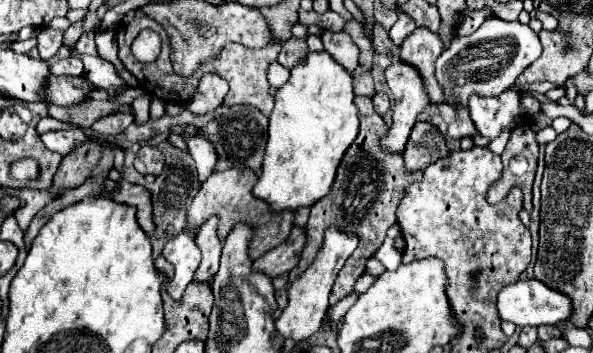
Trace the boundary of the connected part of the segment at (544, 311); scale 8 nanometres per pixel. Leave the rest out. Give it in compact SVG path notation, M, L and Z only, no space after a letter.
M528 278L528 280L518 280L516 284L510 284L510 288L502 288L502 292L498 294L498 314L502 320L514 322L516 326L556 324L572 316L572 300L570 296L548 288L544 282L536 278Z

